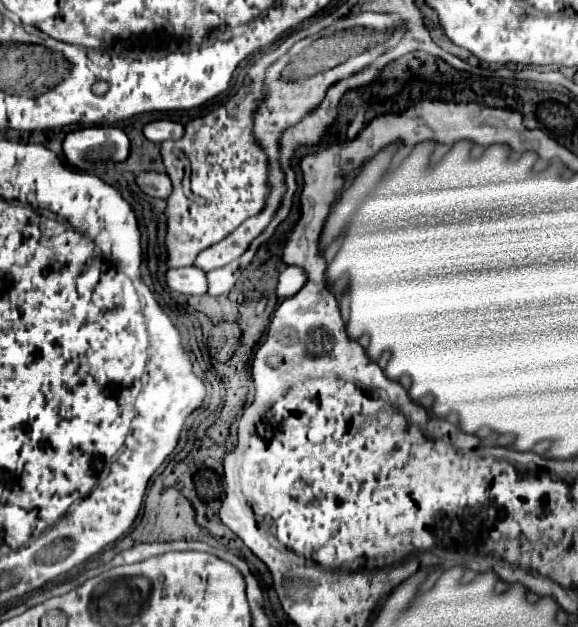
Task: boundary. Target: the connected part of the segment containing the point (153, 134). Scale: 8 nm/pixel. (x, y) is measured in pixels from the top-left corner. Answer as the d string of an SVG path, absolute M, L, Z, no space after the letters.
M156 119L144 125L144 137L152 143L164 143L168 139L180 139L184 135L184 127L170 119Z

